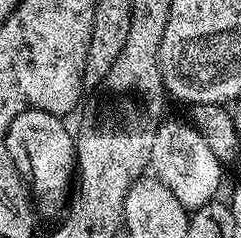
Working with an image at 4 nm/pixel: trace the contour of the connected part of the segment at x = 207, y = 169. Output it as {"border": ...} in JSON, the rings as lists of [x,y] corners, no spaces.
{"border":[[[163,120],[156,131],[156,140],[152,142],[150,169],[153,176],[163,181],[168,191],[172,191],[172,195],[176,195],[176,199],[180,199],[188,211],[204,207],[219,196],[218,188],[222,185],[224,166],[216,159],[216,155],[212,155],[212,147],[208,147],[193,124]]]}

